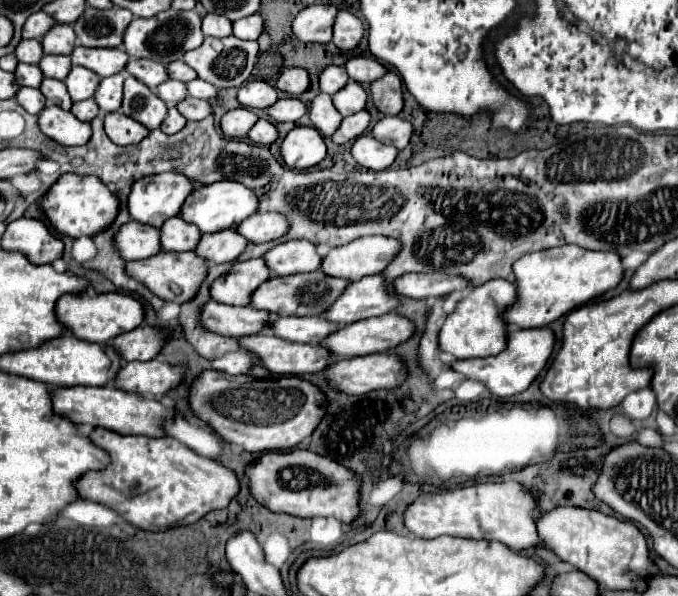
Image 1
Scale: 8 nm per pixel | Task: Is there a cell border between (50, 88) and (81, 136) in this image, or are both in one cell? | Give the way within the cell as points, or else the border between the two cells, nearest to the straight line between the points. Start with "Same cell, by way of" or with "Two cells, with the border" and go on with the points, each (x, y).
Two cells, with the border (46, 104), (57, 105), (57, 107), (61, 107), (61, 109), (64, 109), (65, 111), (71, 110)

